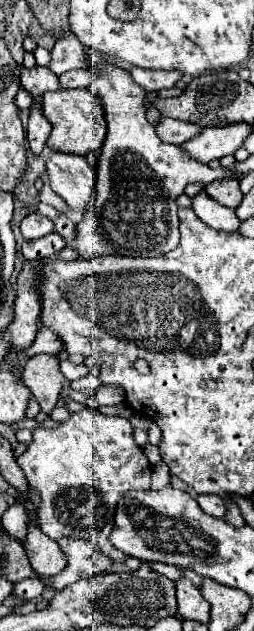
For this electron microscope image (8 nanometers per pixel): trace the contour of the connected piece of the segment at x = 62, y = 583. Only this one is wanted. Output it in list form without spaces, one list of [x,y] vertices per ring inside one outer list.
[[[63,539],[59,541],[63,553],[67,555],[67,567],[51,577],[51,579],[43,579],[47,581],[51,587],[55,589],[63,589],[79,579],[103,573],[113,561],[109,557],[105,557],[99,549],[99,545],[91,543],[91,541],[83,541],[83,539]]]

